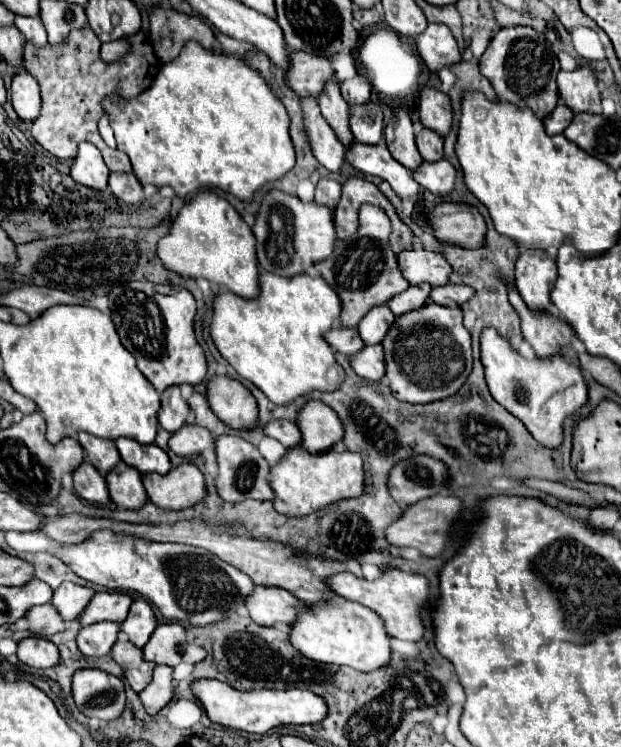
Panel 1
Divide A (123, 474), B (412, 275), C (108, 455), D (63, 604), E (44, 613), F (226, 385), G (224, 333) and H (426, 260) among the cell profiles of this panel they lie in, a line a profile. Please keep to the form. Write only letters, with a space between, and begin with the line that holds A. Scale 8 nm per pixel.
A
B H
C
D
E
F
G

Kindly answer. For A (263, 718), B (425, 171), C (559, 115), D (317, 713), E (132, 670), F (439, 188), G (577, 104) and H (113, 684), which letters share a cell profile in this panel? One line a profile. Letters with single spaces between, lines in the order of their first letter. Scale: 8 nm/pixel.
A D
B F
C
E
G
H

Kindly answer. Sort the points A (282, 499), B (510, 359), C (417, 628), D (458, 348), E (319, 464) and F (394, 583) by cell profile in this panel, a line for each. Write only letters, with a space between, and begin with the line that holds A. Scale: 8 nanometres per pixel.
A E
B
C F
D

